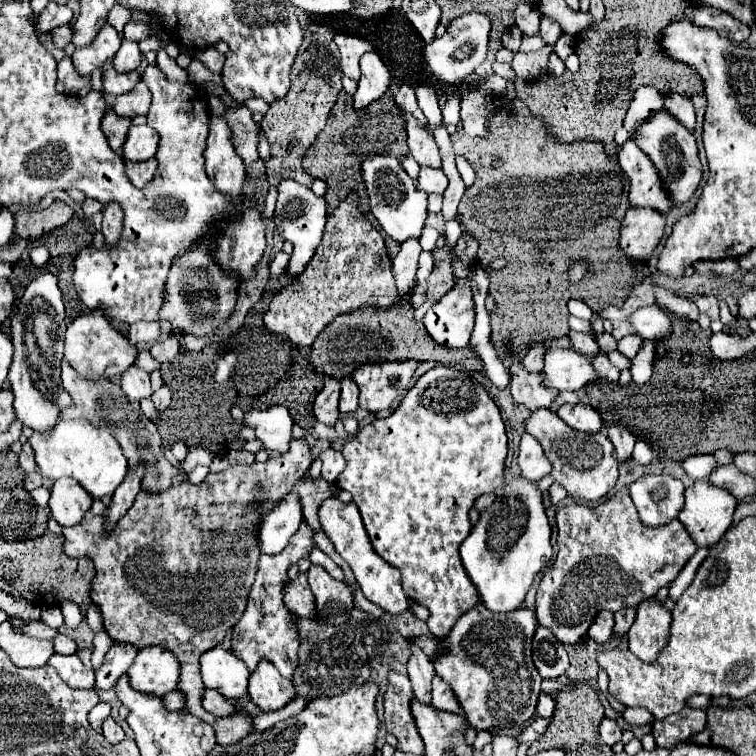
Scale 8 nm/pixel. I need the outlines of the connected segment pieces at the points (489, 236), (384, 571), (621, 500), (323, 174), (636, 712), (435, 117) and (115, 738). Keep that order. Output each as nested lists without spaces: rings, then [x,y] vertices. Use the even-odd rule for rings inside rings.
[[[515,101],[511,111],[497,113],[489,123],[491,135],[485,141],[465,137],[465,133],[453,133],[453,149],[465,157],[475,169],[475,183],[465,191],[459,203],[459,217],[463,229],[479,243],[475,267],[489,269],[491,261],[503,257],[507,265],[501,271],[489,273],[489,295],[497,303],[497,311],[507,307],[507,325],[491,325],[491,343],[497,357],[513,355],[519,361],[529,347],[525,343],[543,343],[565,337],[569,333],[569,299],[585,301],[593,311],[601,311],[607,305],[623,305],[629,295],[629,287],[635,281],[645,281],[649,269],[645,265],[629,265],[625,255],[617,247],[617,233],[627,203],[629,181],[619,165],[613,165],[603,151],[601,143],[559,143],[545,135],[545,123],[531,117],[529,109]],[[573,259],[589,261],[589,273],[581,283],[569,281],[569,269]]]
[[[329,497],[321,503],[319,507],[319,521],[323,525],[325,535],[331,539],[331,543],[335,545],[335,551],[347,561],[347,565],[351,567],[363,595],[373,601],[375,605],[383,607],[385,611],[399,615],[403,611],[409,609],[409,599],[401,587],[401,573],[397,569],[393,569],[387,561],[383,561],[375,551],[373,545],[365,533],[361,515],[357,505],[351,503],[343,503],[339,497]]]
[[[627,487],[619,489],[611,499],[597,505],[561,505],[555,513],[557,521],[557,557],[553,567],[543,575],[537,591],[537,621],[543,627],[549,627],[557,639],[563,643],[579,643],[585,639],[589,621],[601,609],[619,611],[625,607],[637,607],[641,601],[647,601],[659,593],[659,589],[669,587],[685,563],[697,551],[697,543],[685,531],[679,519],[671,523],[649,529],[645,527],[637,511],[633,509],[633,501],[629,501]]]
[[[341,91],[337,95],[337,103],[333,105],[325,129],[317,135],[317,141],[307,149],[303,157],[303,169],[329,185],[337,185],[339,181],[339,171],[347,173],[347,167],[357,167],[357,195],[359,195],[359,211],[369,215],[369,205],[367,205],[367,193],[361,181],[361,169],[359,165],[369,159],[371,155],[393,155],[393,157],[403,157],[409,153],[407,149],[407,133],[405,133],[405,123],[403,123],[403,113],[389,101],[389,97],[381,97],[367,105],[365,109],[353,109],[351,97]]]
[[[627,708],[623,717],[631,726],[641,726],[642,724],[652,724],[654,716],[643,708]]]
[[[423,83],[417,87],[417,101],[419,101],[419,109],[425,113],[427,121],[431,127],[441,123],[441,109],[437,103],[437,95],[435,89],[431,87],[431,83]]]
[[[111,717],[103,723],[103,735],[105,735],[105,739],[107,739],[109,743],[119,743],[119,741],[125,739],[123,729],[121,729],[121,727],[115,723],[115,719],[111,719]]]

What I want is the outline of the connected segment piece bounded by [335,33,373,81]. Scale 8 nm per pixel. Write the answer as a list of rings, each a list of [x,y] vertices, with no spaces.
[[[343,33],[335,35],[335,43],[341,51],[341,71],[343,71],[343,75],[351,77],[353,81],[359,79],[359,59],[367,51],[373,51],[373,45],[365,39],[361,39],[361,37],[343,35]]]

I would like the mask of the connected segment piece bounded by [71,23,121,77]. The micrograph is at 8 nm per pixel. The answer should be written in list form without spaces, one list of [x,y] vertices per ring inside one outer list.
[[[105,23],[89,47],[75,49],[71,59],[73,59],[77,75],[89,77],[95,69],[101,69],[103,63],[119,51],[119,45],[121,45],[121,37],[119,37],[117,29],[109,23]]]

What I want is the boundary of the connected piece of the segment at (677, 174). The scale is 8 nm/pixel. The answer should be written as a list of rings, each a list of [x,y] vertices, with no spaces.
[[[659,111],[655,117],[651,117],[645,125],[641,125],[637,129],[633,139],[639,145],[639,149],[655,165],[655,169],[661,177],[663,189],[667,191],[671,203],[673,205],[685,205],[695,195],[695,189],[697,189],[701,175],[703,175],[701,161],[697,155],[695,137],[679,121],[675,121],[675,117],[671,117],[667,111]]]

